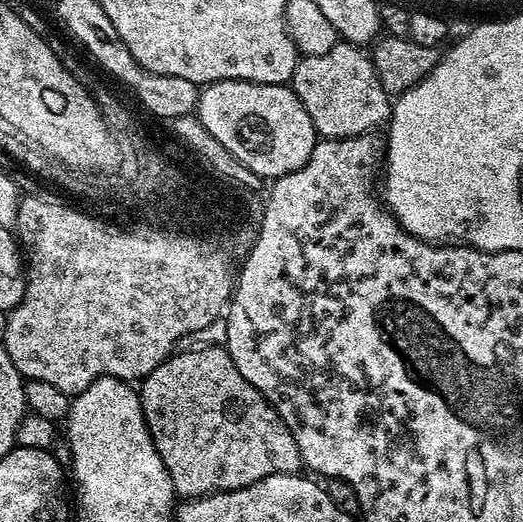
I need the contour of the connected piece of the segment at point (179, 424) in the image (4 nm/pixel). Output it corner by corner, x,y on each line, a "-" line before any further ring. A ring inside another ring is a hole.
227,347
177,351
144,377
138,391
150,438
168,467
177,497
233,492
267,476
301,471
294,434
271,402
242,378

